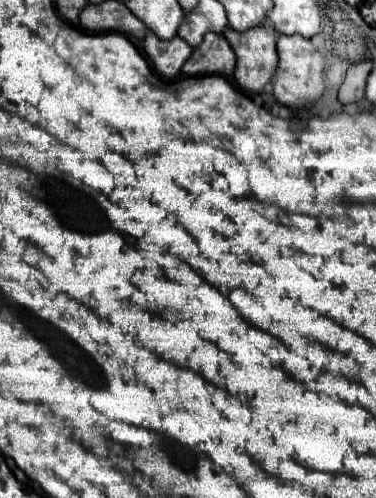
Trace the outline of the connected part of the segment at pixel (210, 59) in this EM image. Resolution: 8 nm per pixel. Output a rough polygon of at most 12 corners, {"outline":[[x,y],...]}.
{"outline":[[205,33],[181,67],[183,75],[231,75],[227,39]]}

